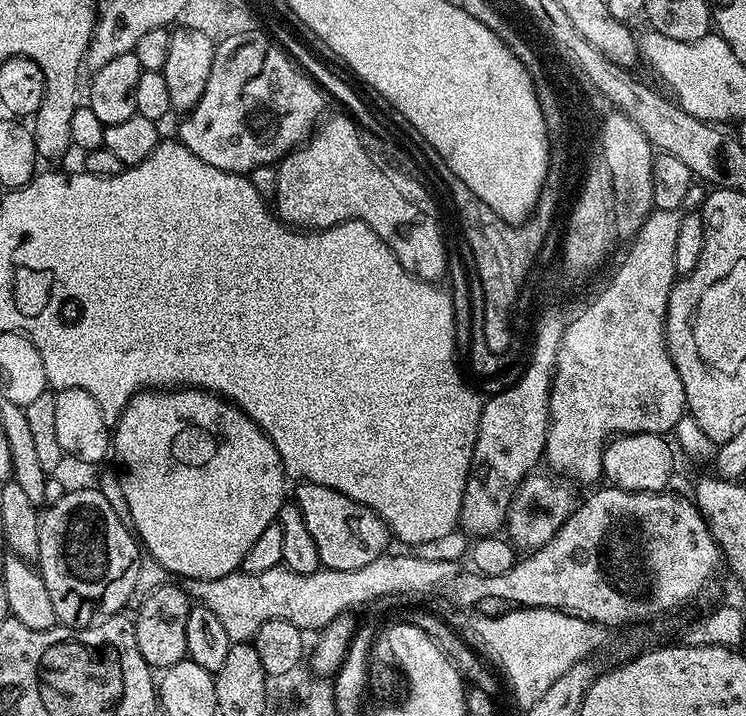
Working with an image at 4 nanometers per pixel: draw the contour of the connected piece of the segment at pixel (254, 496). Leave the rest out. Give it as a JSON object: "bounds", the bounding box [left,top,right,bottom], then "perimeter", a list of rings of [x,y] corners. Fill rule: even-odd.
{"bounds":[114,386,286,580],"perimeter":[[[176,386],[171,390],[141,390],[129,400],[124,411],[120,413],[114,424],[114,456],[124,471],[120,480],[122,497],[129,502],[130,512],[134,518],[135,535],[139,543],[146,549],[147,555],[154,557],[173,577],[182,576],[187,580],[220,579],[224,575],[235,573],[243,565],[246,554],[254,542],[258,542],[262,530],[266,526],[277,523],[280,507],[286,503],[284,496],[284,480],[286,473],[284,463],[270,438],[241,408],[229,402],[215,392],[206,392],[203,388]]]}

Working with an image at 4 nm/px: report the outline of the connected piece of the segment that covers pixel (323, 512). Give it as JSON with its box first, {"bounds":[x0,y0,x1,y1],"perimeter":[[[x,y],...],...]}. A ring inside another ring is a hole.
{"bounds":[294,482,390,570],"perimeter":[[[300,482],[295,487],[294,502],[298,510],[302,510],[302,518],[314,537],[314,546],[318,546],[318,558],[323,567],[330,570],[361,570],[362,566],[369,565],[389,551],[390,533],[384,519],[374,510],[338,490],[330,490],[330,486]]]}

